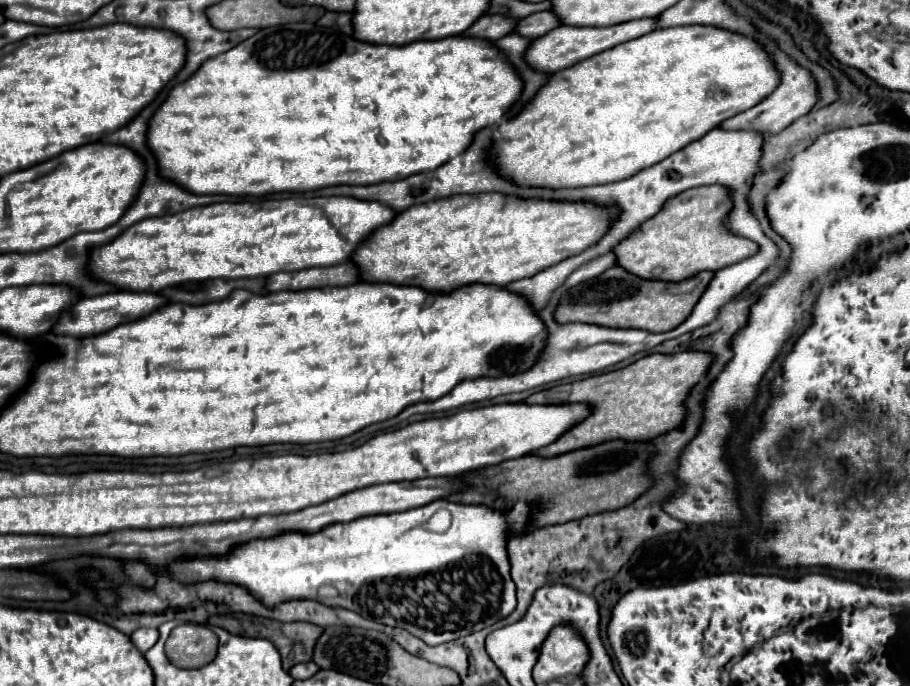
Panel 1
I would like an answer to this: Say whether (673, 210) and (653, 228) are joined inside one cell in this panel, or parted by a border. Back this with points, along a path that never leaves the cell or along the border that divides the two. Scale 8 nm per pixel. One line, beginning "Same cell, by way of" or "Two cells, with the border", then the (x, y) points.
Same cell, by way of (662, 217)

